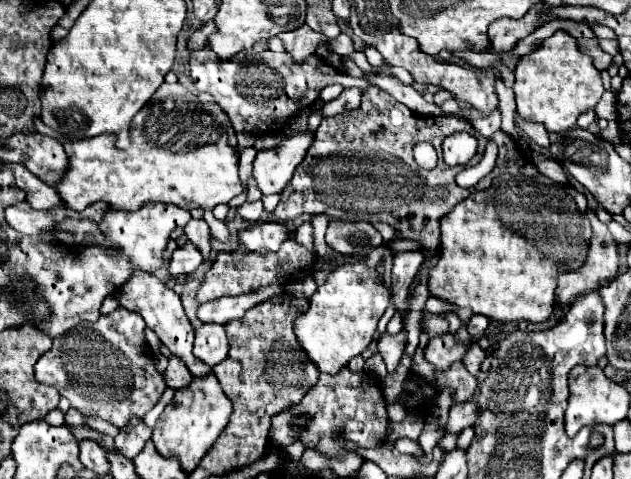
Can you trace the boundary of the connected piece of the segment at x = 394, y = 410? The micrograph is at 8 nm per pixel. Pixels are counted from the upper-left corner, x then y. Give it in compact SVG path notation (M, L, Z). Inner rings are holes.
M400 403L387 404L386 409L390 420L401 422L406 417L407 409Z

